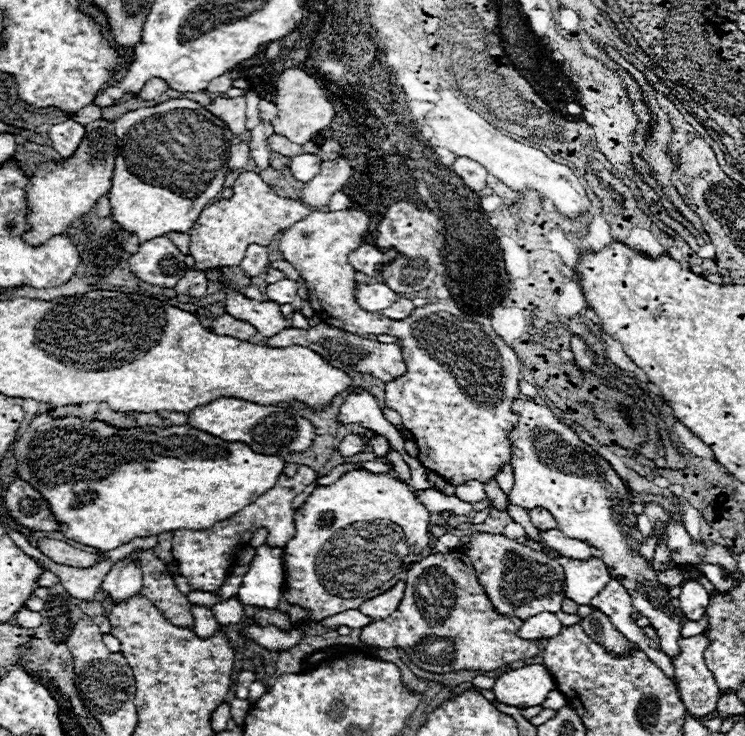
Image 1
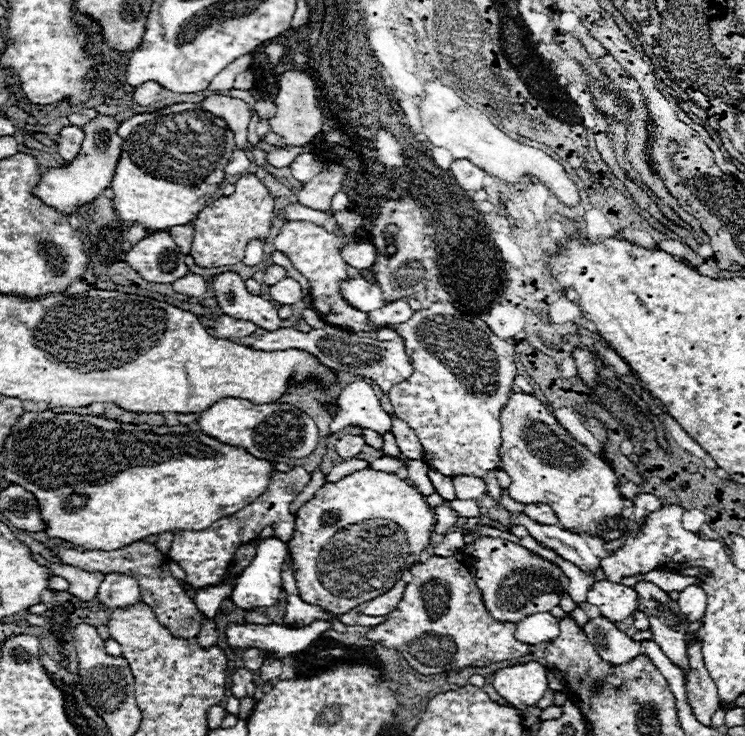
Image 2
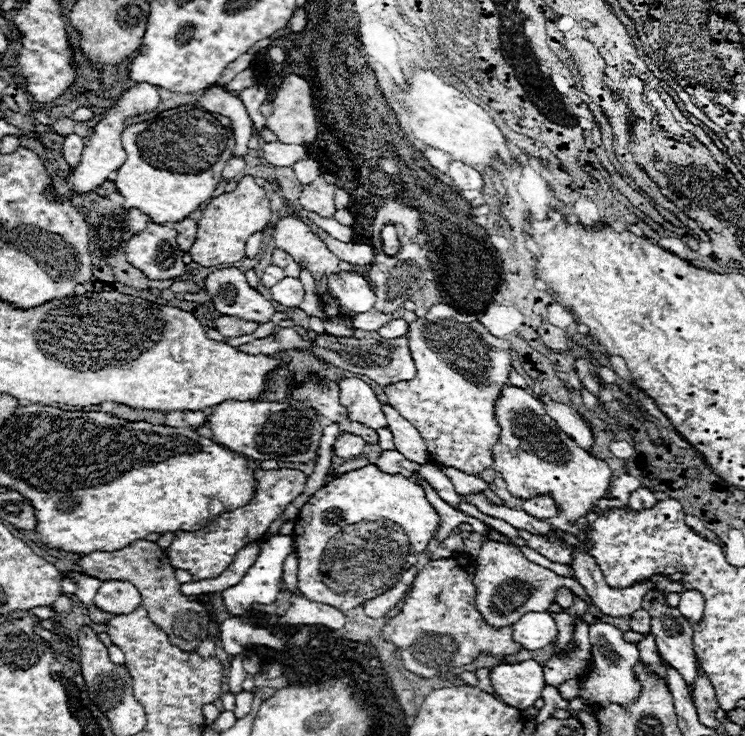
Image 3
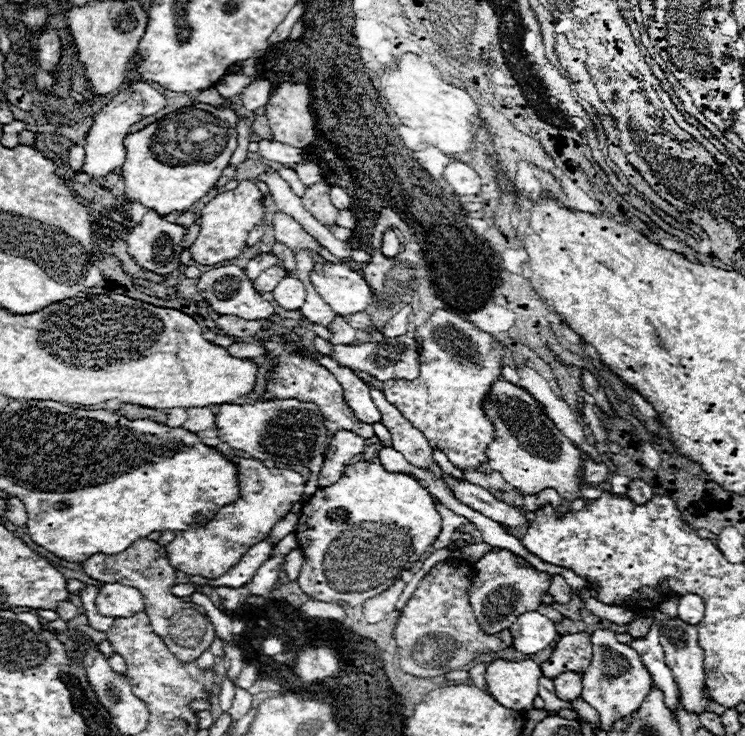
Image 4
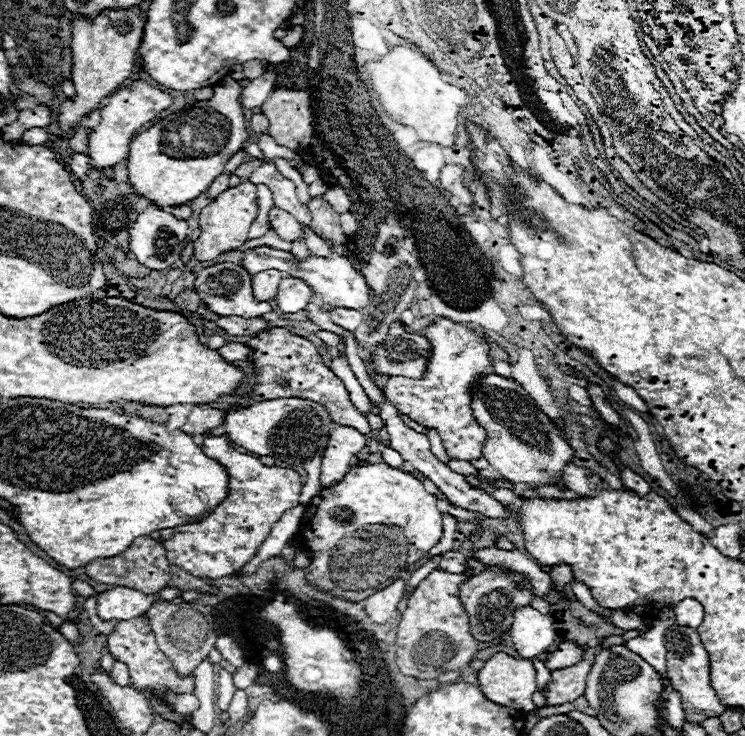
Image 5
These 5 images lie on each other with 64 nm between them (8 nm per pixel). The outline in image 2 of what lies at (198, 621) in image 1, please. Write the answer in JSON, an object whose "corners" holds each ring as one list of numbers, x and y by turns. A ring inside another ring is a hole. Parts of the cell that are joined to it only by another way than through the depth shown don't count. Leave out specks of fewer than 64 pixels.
{"corners":[[202,614,202,628,198,632,198,642,202,646,212,646,216,643,217,637,218,633,215,621]]}

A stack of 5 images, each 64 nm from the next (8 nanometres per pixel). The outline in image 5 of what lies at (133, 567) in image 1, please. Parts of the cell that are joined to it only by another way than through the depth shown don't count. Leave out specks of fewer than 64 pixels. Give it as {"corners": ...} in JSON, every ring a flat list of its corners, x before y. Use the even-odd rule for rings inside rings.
{"corners":[[116,586,98,594,98,616,102,620,132,620,142,616,154,602,154,596,146,596,138,590]]}

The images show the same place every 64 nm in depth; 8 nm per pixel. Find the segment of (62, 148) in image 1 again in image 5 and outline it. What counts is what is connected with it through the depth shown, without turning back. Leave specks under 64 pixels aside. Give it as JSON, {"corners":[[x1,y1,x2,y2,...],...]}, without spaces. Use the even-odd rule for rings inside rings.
{"corners":[[76,152,74,156,72,156,72,160,70,160,70,172,76,176,76,178,82,178,84,174,88,174,90,172,90,166,88,166,88,158,84,156,84,154,80,154,80,152]]}

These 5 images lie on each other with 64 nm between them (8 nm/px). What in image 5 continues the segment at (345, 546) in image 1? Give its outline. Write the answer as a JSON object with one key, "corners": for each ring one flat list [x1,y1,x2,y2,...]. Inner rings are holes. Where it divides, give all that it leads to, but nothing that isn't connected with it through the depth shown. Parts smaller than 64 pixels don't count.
{"corners":[[384,462,360,464,352,466,340,482,322,488,318,496,310,500,300,524,300,536,312,552,308,584,334,596,342,596,350,602,362,602,390,584,390,570,398,572,398,564,404,562,414,564,438,544,442,538,442,512,436,506,436,496,426,492,424,484,412,474,390,468]]}

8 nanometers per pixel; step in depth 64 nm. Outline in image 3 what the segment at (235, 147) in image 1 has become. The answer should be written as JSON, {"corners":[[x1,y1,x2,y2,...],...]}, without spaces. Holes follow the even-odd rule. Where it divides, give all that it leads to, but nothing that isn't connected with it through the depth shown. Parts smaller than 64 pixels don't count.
{"corners":[[232,156,232,158,228,160,228,164,224,166,222,178,224,178,224,180,228,180,228,178,238,176,238,174,244,170,244,166,246,166,246,162,244,162,244,158,242,158,242,156]]}

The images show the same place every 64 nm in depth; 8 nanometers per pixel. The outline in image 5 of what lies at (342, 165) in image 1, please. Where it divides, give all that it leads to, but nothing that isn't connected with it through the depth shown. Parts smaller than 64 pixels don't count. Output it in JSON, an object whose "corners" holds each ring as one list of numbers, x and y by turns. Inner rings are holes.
{"corners":[[324,196,310,198,308,210,312,214,312,224,316,230,320,230,326,238,334,240,334,244,346,244,346,238,342,236,338,212,332,210,332,206,324,200]]}

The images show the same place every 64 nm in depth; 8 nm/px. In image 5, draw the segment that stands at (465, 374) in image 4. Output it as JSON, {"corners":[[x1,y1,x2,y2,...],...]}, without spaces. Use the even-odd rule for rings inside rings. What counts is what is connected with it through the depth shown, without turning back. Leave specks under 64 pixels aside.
{"corners":[[440,316,426,328,424,338,430,340,430,358,424,376,418,379,392,376,384,386,384,394,402,414,410,416,428,430,436,430,450,458,468,462,478,460,482,458,486,430,474,418,470,402,472,388,478,388,480,378,492,372,486,336,480,336,468,326]]}

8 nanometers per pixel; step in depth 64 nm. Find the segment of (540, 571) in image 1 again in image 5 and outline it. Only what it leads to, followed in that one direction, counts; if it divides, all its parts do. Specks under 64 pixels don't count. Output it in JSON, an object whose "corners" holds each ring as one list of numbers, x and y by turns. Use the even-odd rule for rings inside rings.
{"corners":[[488,566,484,572,468,578,468,582,460,586,460,600,464,602,468,616,472,616,472,636,484,642,490,642,502,632,510,630,516,610,522,606,530,606,532,596,534,596,534,588,524,574,500,566],[520,582,522,588,518,588]]}

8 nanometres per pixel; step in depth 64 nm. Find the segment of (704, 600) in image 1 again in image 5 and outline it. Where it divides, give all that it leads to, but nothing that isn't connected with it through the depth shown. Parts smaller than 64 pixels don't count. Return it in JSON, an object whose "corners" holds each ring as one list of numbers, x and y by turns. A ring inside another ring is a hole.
{"corners":[[684,598,680,604,676,604,676,622,680,626,698,628,704,618,704,608,696,598]]}

